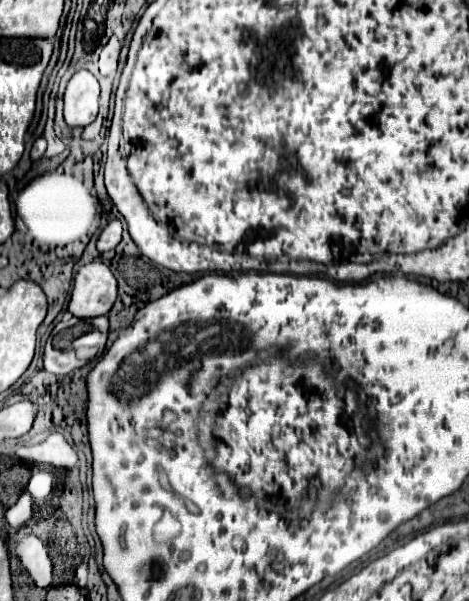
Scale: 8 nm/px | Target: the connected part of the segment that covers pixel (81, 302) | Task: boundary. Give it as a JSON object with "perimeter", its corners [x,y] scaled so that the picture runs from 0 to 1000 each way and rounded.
{"perimeter":[[[198,434],[177,441],[156,464],[147,517],[160,527],[177,531],[228,524],[245,504],[245,494],[249,494],[245,458],[224,438]]]}

